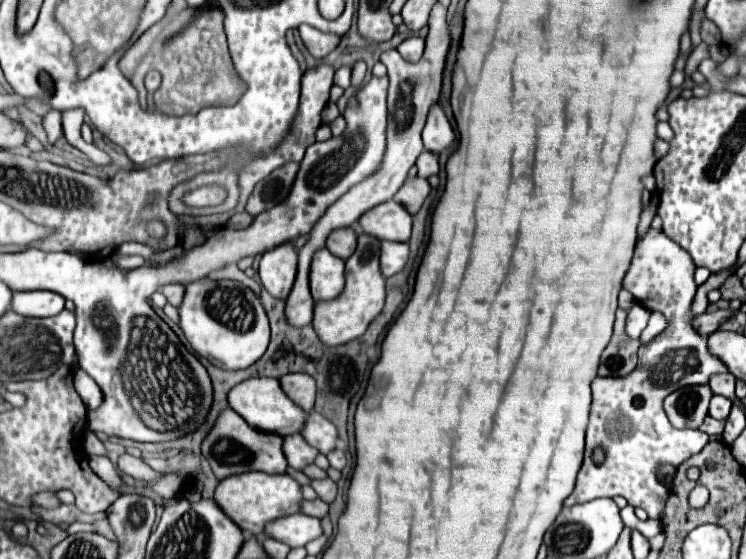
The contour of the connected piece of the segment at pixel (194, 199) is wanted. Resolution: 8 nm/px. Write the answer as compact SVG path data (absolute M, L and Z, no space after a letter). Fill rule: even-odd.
M211 184L211 186L201 186L201 188L195 188L191 192L187 192L183 196L183 202L187 206L217 206L217 204L223 204L227 198L227 190L219 184Z

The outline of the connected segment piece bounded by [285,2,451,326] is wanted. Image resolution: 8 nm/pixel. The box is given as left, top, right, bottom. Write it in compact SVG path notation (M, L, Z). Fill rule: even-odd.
M439 2L433 6L429 20L429 31L427 40L425 40L425 54L419 62L407 62L401 58L401 54L397 50L387 50L381 54L381 62L387 66L389 70L389 96L387 96L387 106L389 106L389 126L387 126L387 152L385 152L385 160L379 172L375 172L373 176L369 176L367 180L363 180L361 184L355 184L345 196L341 196L321 218L319 222L313 226L313 230L309 232L309 240L307 244L299 250L299 268L297 268L297 280L295 286L287 298L289 310L287 312L287 320L289 324L295 326L307 326L313 320L314 300L312 298L309 287L309 272L311 268L311 258L313 252L325 246L327 236L335 230L335 228L347 228L353 226L369 208L387 202L389 198L395 196L395 192L405 184L407 180L407 172L409 168L417 162L419 154L425 150L423 142L421 142L421 132L427 120L429 110L437 104L439 96L441 96L441 86L443 86L443 72L445 72L445 62L447 62L447 54L451 48L451 30L447 24L447 8L441 6Z

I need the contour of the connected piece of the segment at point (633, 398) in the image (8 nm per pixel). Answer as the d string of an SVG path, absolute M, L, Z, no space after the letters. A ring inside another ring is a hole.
M649 228L645 238L637 242L633 262L631 262L631 266L629 266L629 270L623 278L623 288L629 290L635 301L641 302L645 308L663 312L669 326L653 342L641 346L639 366L629 376L625 376L625 378L599 378L597 376L593 380L593 408L591 408L591 420L589 420L589 428L587 428L585 462L579 470L575 490L563 502L563 506L569 508L569 506L591 502L591 500L603 498L603 496L605 498L623 496L631 506L639 506L639 508L647 510L649 518L659 520L663 516L663 508L665 508L665 502L667 502L667 496L669 496L669 490L661 484L661 480L657 476L659 466L661 464L679 466L685 460L689 460L693 454L699 454L705 448L705 444L707 444L707 434L705 432L687 430L687 428L677 430L677 428L671 426L671 422L667 420L667 414L663 412L663 400L673 390L679 390L681 386L689 386L689 384L705 384L705 376L729 372L727 366L721 360L717 360L717 356L711 356L711 352L707 348L709 336L703 336L693 328L695 314L691 312L691 304L693 304L693 298L695 298L695 292L697 292L693 272L695 272L695 264L693 264L689 252L683 250L679 244L675 244L671 238L667 238L663 232L657 232L657 230ZM597 446L603 446L607 450L607 458L601 466L595 464L593 458L591 458L591 454Z

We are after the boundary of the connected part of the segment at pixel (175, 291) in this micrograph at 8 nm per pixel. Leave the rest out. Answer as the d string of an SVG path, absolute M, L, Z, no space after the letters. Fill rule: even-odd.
M165 284L165 286L159 286L159 292L165 294L169 304L179 306L181 300L183 300L183 294L185 294L185 286L181 286L181 284Z

